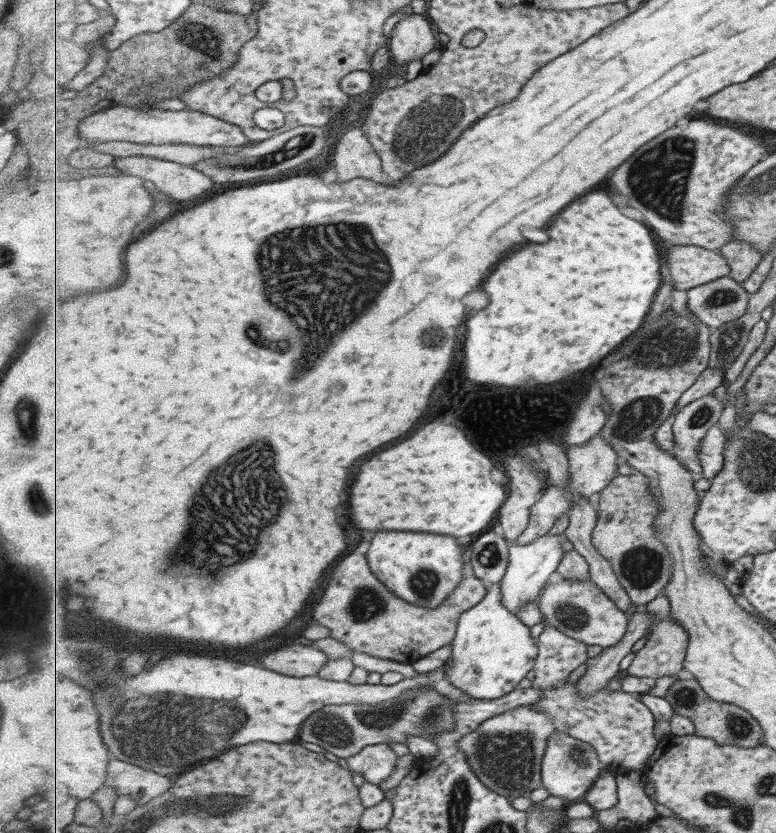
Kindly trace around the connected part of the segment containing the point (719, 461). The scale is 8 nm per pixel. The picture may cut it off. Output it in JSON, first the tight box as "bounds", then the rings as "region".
{"bounds":[699,425,727,480],"region":[[[713,425],[701,442],[699,450],[699,459],[703,465],[704,471],[701,475],[707,480],[712,480],[724,468],[724,450],[727,446],[727,437],[725,431],[717,425]]]}

